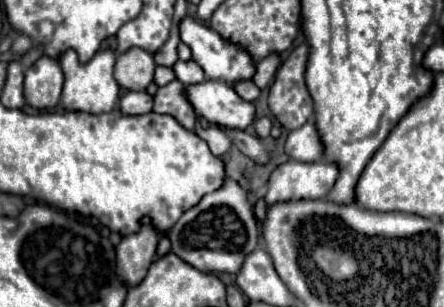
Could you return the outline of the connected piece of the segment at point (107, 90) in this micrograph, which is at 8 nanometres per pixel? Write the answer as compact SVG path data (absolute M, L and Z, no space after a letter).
M69 49L65 53L65 57L59 59L63 75L65 75L63 95L61 95L61 103L63 103L65 111L83 111L83 113L91 113L91 115L101 115L101 113L115 109L115 103L119 99L119 85L113 77L115 59L117 59L117 53L111 49L97 51L97 55L87 65L79 63L77 53L73 49Z

